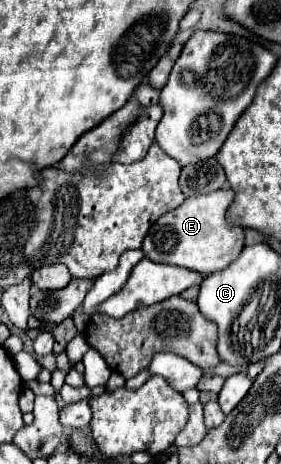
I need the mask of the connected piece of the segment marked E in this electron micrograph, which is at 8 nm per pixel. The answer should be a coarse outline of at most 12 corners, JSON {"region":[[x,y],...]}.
{"region":[[235,193],[185,199],[151,225],[155,263],[211,275],[245,247],[225,211]]}

